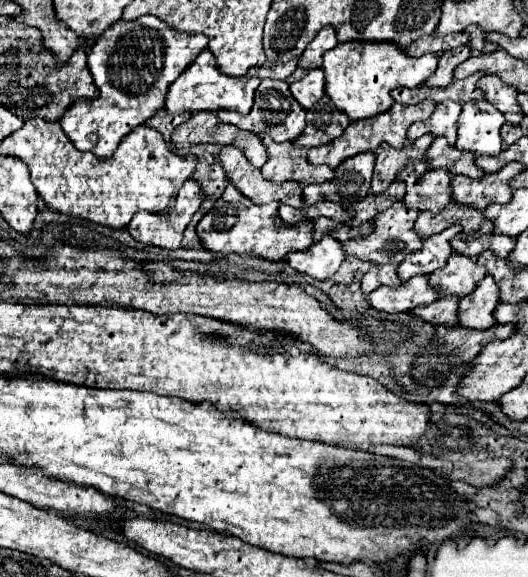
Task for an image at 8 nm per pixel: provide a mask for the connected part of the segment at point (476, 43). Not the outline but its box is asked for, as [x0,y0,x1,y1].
[465,24,497,52]

